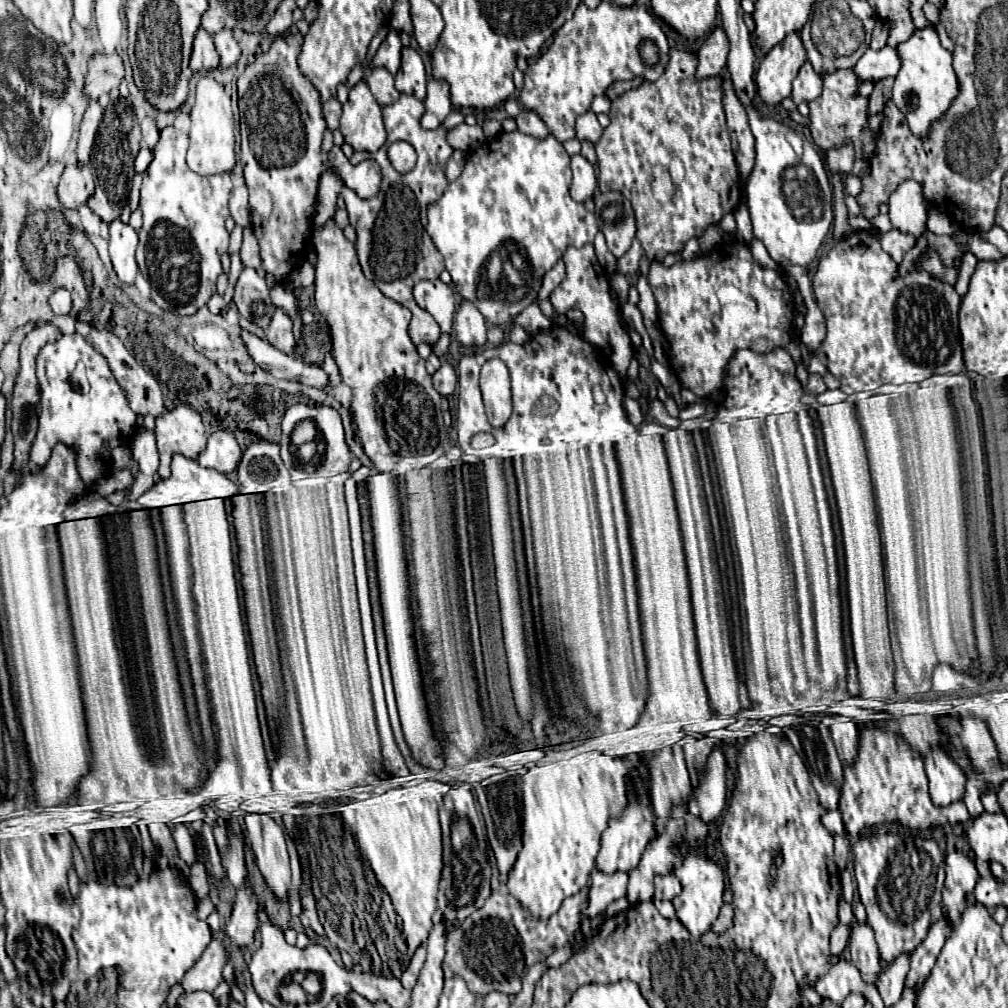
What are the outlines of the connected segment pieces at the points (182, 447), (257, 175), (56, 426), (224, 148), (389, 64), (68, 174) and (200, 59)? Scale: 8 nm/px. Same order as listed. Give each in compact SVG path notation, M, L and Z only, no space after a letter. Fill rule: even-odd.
M177 406L167 414L157 418L155 426L157 448L161 456L159 476L171 476L171 458L173 454L183 454L187 458L197 458L207 444L207 432L201 422L201 414L191 406Z
M287 34L277 36L271 44L269 52L261 54L253 64L245 68L245 72L239 78L239 110L241 110L241 162L245 170L245 182L249 188L249 206L251 206L251 226L261 246L261 266L259 274L273 274L275 282L289 280L297 254L293 250L293 244L299 244L299 248L305 248L305 242L311 240L311 224L315 214L315 200L319 192L321 176L327 170L335 170L343 186L353 190L359 198L371 198L379 192L379 164L365 160L357 166L353 166L341 148L333 146L329 152L323 152L321 140L325 132L325 118L321 112L319 94L315 94L315 88L307 82L307 78L297 68L297 56L303 46L301 34Z
M77 332L59 336L55 342L47 344L39 352L39 356L37 356L37 378L39 378L39 388L41 388L41 416L39 416L37 438L35 438L35 442L31 446L31 452L29 452L31 466L35 470L43 468L49 462L51 450L53 450L53 446L57 442L75 444L77 454L79 454L79 472L83 474L85 486L91 488L101 476L105 476L109 472L109 468L111 468L111 450L117 448L117 446L127 446L131 436L135 434L135 412L129 408L129 402L127 402L123 390L115 382L115 378L113 378L113 374L109 370L107 358L101 352L97 352ZM79 362L83 362L83 366L85 366L85 376L87 376L87 384L89 384L89 390L85 394L77 392L73 388L73 382L71 382L71 374L73 374L73 370L75 370L75 366Z
M205 74L197 82L197 98L191 108L191 148L187 152L187 164L197 174L219 174L231 172L235 166L235 120L231 98L225 94L223 86L211 76Z
M391 30L387 34L387 38L383 40L383 44L379 46L375 58L373 58L373 66L383 66L387 68L391 74L397 74L399 66L401 66L401 40L399 34L395 30Z
M69 164L57 186L57 196L63 208L79 210L83 204L87 204L93 192L95 188L93 188L93 176L89 166L83 166L83 170L79 170L77 164Z
M199 30L195 34L195 42L193 42L193 54L191 54L191 70L199 72L199 70L213 70L219 66L219 54L215 50L213 38L209 32Z

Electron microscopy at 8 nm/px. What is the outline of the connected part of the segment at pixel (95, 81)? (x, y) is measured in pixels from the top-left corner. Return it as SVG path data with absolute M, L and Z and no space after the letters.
M119 54L111 56L93 56L89 62L89 76L87 76L87 92L91 98L99 96L99 90L119 88L121 80L125 78L125 66Z

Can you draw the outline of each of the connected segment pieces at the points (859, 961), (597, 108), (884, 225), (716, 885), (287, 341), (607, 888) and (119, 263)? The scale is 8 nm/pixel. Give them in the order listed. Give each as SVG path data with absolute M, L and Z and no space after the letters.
M855 922L851 926L851 938L849 938L849 950L851 950L851 960L861 972L865 982L875 982L877 974L881 972L879 966L879 950L873 938L873 930L869 924L859 924Z
M605 95L595 97L590 107L590 109L597 115L600 113L609 113L610 108L611 101Z
M877 214L875 218L869 218L869 224L871 224L873 230L877 230L877 232L887 232L887 230L893 228L891 222L889 222L889 218L887 218L887 214Z
M691 852L683 858L681 866L675 868L675 876L679 878L679 882L683 886L683 892L673 900L673 906L677 910L677 918L693 936L701 936L707 930L711 930L711 924L719 916L719 908L723 906L721 896L725 890L725 874L713 858L709 858L705 854Z
M277 308L273 314L273 320L269 324L269 330L267 330L269 344L275 346L277 350L281 350L283 354L293 354L295 352L295 340L293 340L291 328L293 328L291 318L281 308Z
M601 870L591 872L591 892L589 892L589 902L585 916L597 916L605 912L605 908L625 896L625 886L627 886L627 872L615 872L615 874L605 874Z
M115 220L109 224L109 254L113 260L113 268L121 282L133 286L137 278L137 262L135 262L137 234L129 224Z

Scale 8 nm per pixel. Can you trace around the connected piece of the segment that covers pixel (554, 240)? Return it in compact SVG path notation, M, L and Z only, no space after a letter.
M503 132L493 142L477 148L469 156L461 176L447 186L435 204L429 206L427 232L443 254L445 268L449 270L455 288L467 302L477 306L487 322L495 326L511 326L519 312L537 300L543 276L557 264L563 250L567 246L579 248L593 242L599 232L595 216L571 198L571 178L569 154L551 134L547 138L533 138L521 132Z

